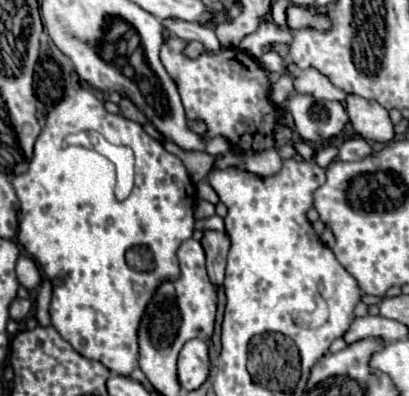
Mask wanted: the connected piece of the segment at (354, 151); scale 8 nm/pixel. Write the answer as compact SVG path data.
M351 138L339 148L339 158L341 160L363 160L371 154L373 154L373 148L363 138Z

